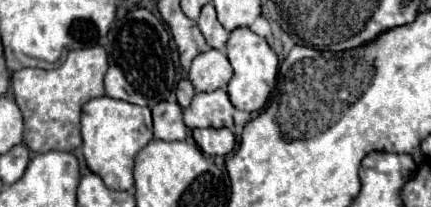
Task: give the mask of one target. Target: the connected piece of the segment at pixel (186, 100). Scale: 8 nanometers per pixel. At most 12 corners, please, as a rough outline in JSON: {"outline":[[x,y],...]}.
{"outline":[[179,81],[177,101],[189,107],[195,89],[191,81]]}

